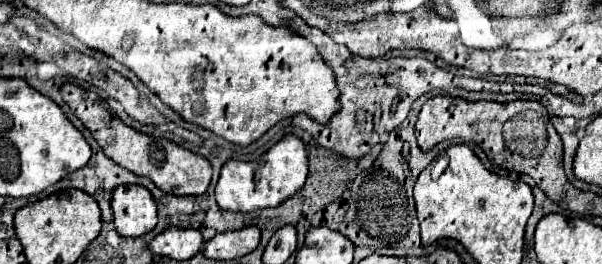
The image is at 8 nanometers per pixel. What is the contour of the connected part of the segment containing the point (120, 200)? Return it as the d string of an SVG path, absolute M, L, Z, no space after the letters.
M116 186L110 206L120 236L142 236L156 226L156 202L144 186Z

